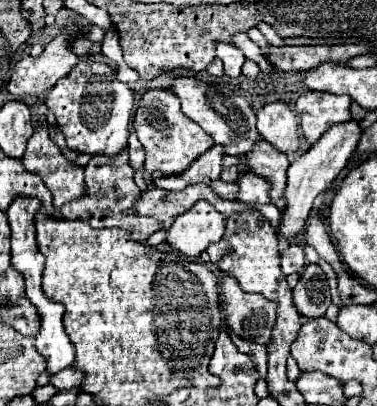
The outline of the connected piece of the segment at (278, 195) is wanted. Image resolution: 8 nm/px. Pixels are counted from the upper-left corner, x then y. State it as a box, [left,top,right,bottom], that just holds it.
[249,140,291,210]

